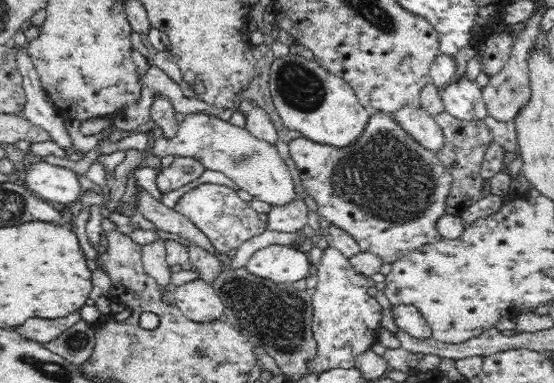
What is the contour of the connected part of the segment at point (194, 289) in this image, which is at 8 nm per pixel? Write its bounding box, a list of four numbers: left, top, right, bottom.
[174,279,224,323]

